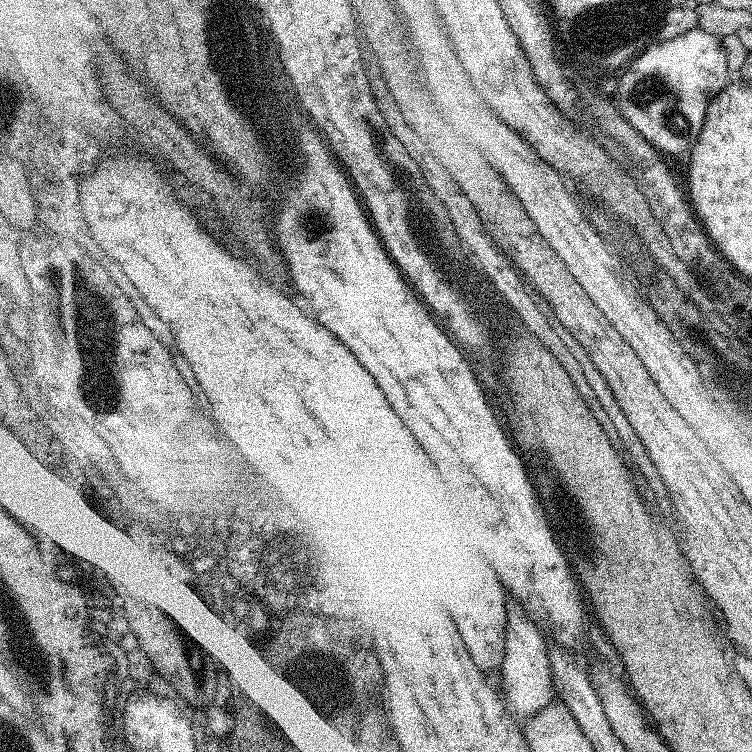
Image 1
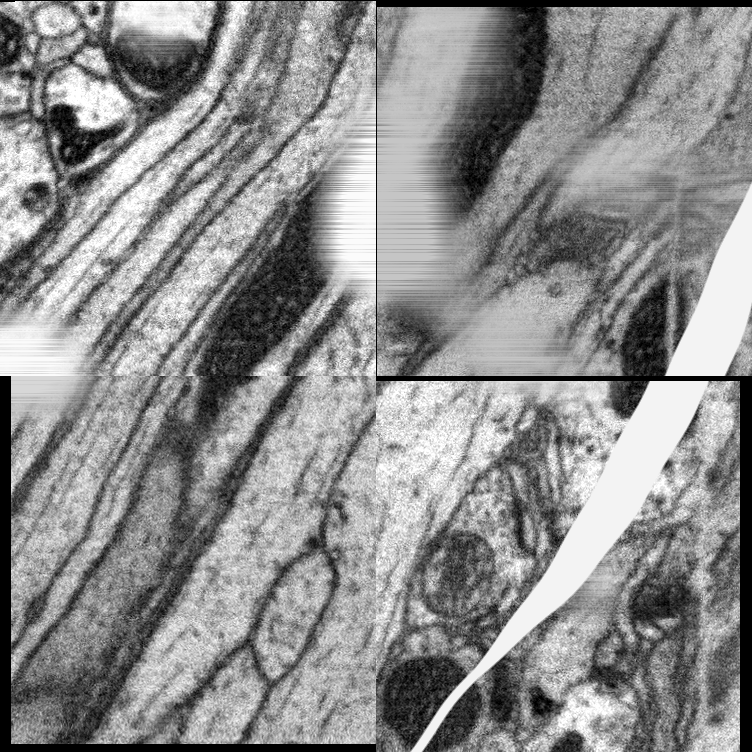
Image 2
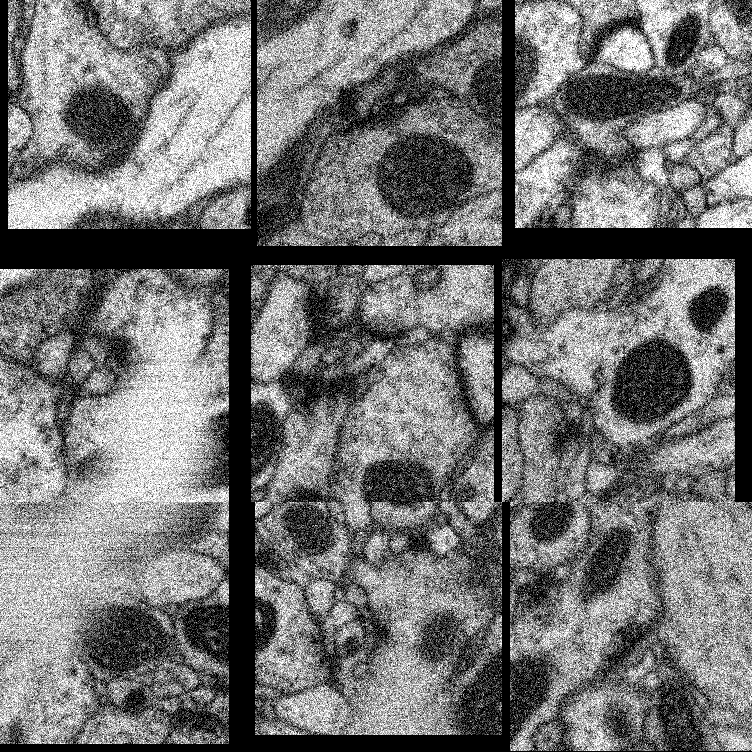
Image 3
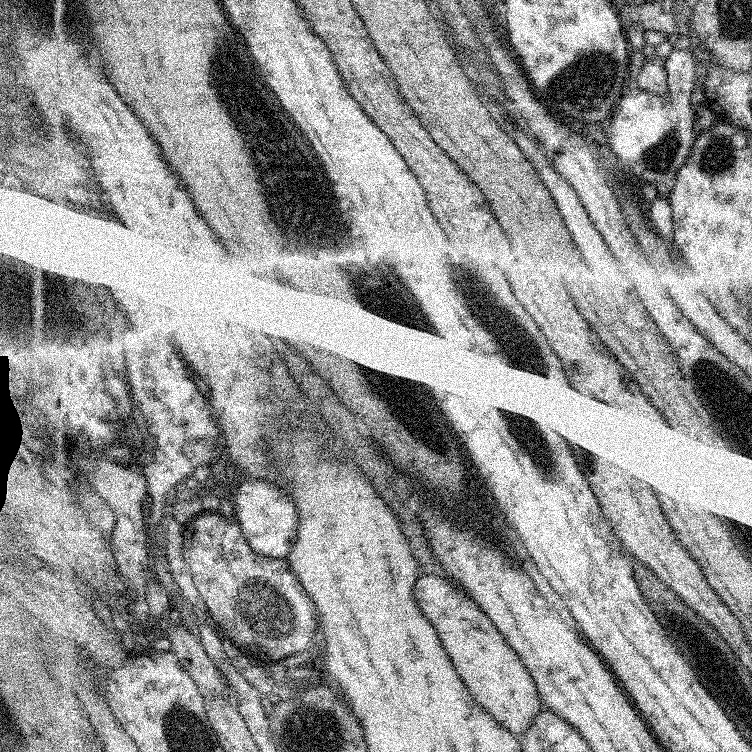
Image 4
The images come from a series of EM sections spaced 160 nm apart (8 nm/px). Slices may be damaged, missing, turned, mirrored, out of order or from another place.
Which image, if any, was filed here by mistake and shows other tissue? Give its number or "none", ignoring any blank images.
3

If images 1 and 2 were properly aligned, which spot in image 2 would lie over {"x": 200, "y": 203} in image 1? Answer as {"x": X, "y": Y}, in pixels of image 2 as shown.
{"x": 548, "y": 213}

